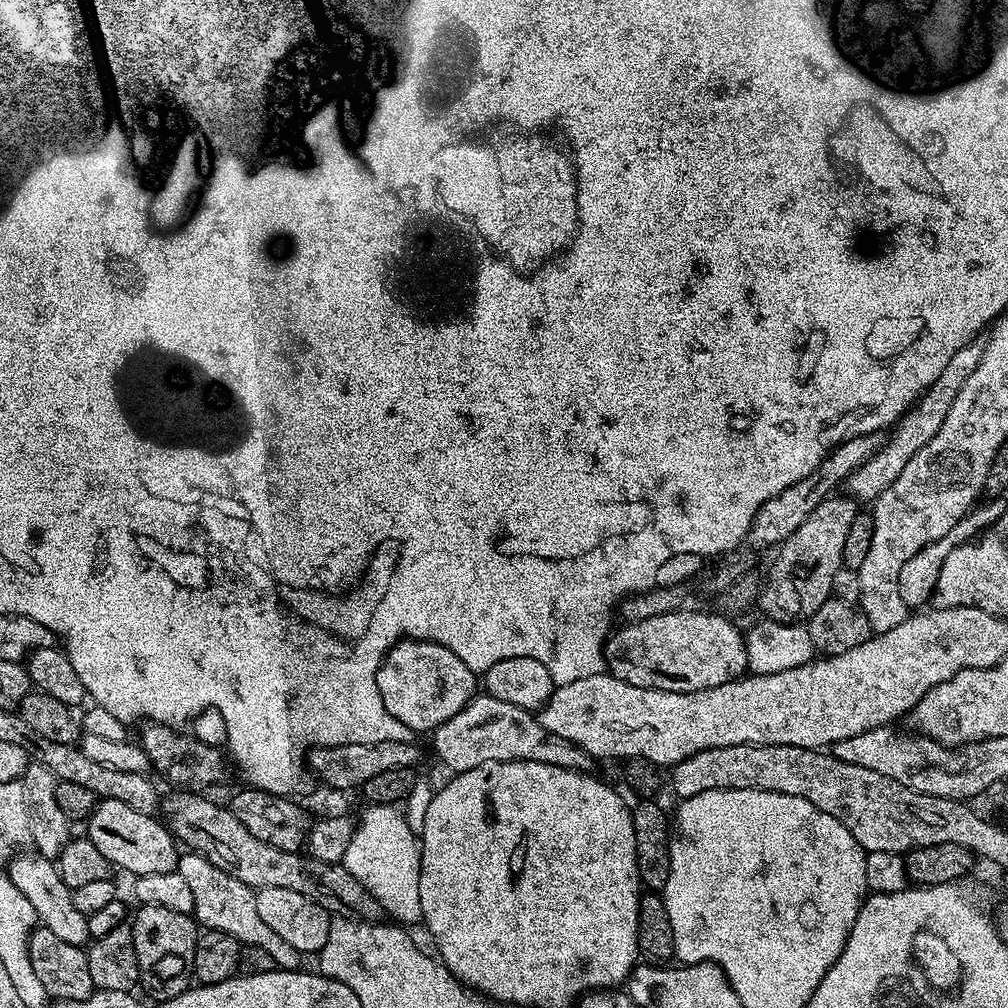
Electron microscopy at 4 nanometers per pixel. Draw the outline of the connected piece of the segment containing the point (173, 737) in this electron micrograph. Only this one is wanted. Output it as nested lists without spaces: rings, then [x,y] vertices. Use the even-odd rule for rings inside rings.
[[[170,724],[143,725],[138,743],[140,749],[148,755],[148,763],[153,769],[157,768],[166,779],[180,790],[208,790],[211,784],[220,784],[230,772],[230,764],[225,753],[220,752],[212,744],[199,740],[196,736],[187,736],[184,730]],[[225,760],[225,761],[224,761]]]

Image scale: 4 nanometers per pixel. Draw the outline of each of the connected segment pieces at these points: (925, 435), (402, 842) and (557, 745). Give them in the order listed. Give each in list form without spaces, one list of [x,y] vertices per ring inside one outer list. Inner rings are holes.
[[[983,339],[971,340],[966,346],[962,346],[962,350],[958,350],[958,354],[954,354],[954,358],[950,358],[950,362],[942,369],[942,374],[934,378],[923,396],[896,422],[891,429],[892,436],[890,432],[874,458],[862,462],[858,470],[849,474],[846,481],[847,495],[857,502],[874,502],[882,494],[882,490],[886,490],[886,486],[891,486],[898,479],[898,474],[902,474],[902,469],[910,463],[910,458],[914,458],[914,454],[918,454],[918,450],[922,450],[922,446],[926,446],[926,442],[930,442],[930,438],[938,434],[942,422],[946,422],[946,414],[950,414],[950,406],[954,406],[954,398],[958,398],[958,390],[962,390],[966,378],[970,378],[970,374],[974,374],[978,367],[978,362],[982,362],[984,346]]]
[[[418,778],[415,782],[414,788],[412,788],[411,794],[409,794],[404,802],[404,808],[406,808],[406,819],[398,812],[398,808],[391,805],[369,805],[365,807],[366,810],[363,812],[360,820],[358,818],[357,826],[353,829],[352,838],[349,846],[347,846],[346,854],[343,858],[344,868],[350,870],[351,874],[354,875],[354,878],[358,879],[358,882],[361,882],[362,886],[366,886],[366,890],[375,900],[380,904],[381,909],[389,916],[391,919],[394,919],[397,923],[412,926],[408,924],[418,924],[423,916],[421,914],[421,899],[419,897],[419,883],[421,882],[421,862],[420,862],[420,847],[419,841],[416,836],[419,836],[424,832],[425,820],[426,820],[426,811],[427,807],[430,806],[430,802],[433,801],[433,794],[435,792],[435,787],[431,785],[424,778]]]
[[[487,694],[473,696],[465,708],[450,718],[450,722],[442,722],[442,726],[431,733],[430,740],[437,758],[452,774],[474,770],[474,766],[486,762],[507,760],[546,762],[550,766],[572,768],[575,772],[588,772],[594,764],[593,757],[581,750],[579,744],[551,736],[529,709],[510,706],[510,702],[498,702],[498,698]]]

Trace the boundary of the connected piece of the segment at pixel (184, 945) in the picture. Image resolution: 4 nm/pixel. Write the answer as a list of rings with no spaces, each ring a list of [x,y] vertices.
[[[142,904],[135,909],[130,923],[134,934],[134,954],[138,954],[142,988],[156,996],[157,1001],[162,1001],[178,998],[178,994],[193,987],[194,946],[198,935],[195,919],[187,912],[166,910],[166,906]]]

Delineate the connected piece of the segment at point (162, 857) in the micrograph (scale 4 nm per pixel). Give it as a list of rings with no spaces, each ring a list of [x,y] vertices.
[[[100,800],[87,818],[86,826],[87,838],[109,860],[113,869],[132,872],[133,877],[177,871],[178,841],[156,816],[138,814],[138,810],[126,806],[126,802]]]

